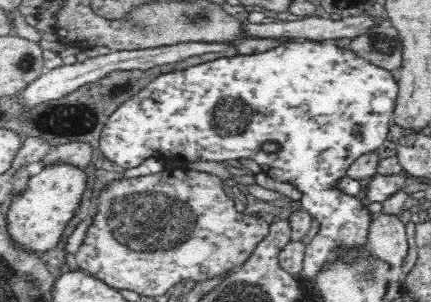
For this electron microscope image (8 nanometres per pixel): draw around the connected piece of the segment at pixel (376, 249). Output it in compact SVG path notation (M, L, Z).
M380 212L370 223L367 250L378 259L390 263L390 267L400 267L408 254L406 240L406 228L400 218Z

